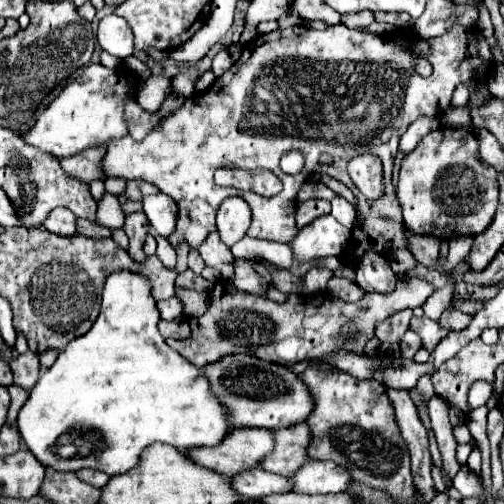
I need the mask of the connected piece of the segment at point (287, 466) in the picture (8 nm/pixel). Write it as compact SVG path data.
M302 422L290 428L276 428L272 432L276 448L272 456L266 460L266 464L262 464L262 468L282 476L294 476L302 468L302 464L310 460L308 458L308 446L312 440L310 428L308 424Z

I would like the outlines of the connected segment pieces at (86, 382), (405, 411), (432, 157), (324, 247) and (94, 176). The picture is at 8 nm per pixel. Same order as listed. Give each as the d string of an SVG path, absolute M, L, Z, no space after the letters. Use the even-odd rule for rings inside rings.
M130 272L108 276L94 326L84 336L70 340L70 344L58 354L56 362L42 372L28 402L18 414L22 440L44 466L62 472L76 472L90 466L116 476L136 468L144 448L154 442L186 450L196 446L216 446L230 436L232 426L228 420L228 408L212 394L204 370L190 364L164 342L156 328L158 320L156 300L150 294L150 282L144 276Z
M386 388L388 400L394 408L394 416L396 422L400 426L402 438L410 450L412 456L412 476L414 476L414 484L418 488L418 492L426 498L426 502L430 502L438 492L434 488L432 476L430 476L430 450L428 450L428 436L426 436L426 428L422 426L416 406L410 398L410 390L396 390L396 388Z
M448 126L424 136L418 148L403 158L396 184L406 230L412 234L428 234L444 242L482 234L494 218L498 192L496 170L486 162L482 168L474 130Z
M322 216L300 228L290 246L298 262L312 262L328 256L342 256L350 238L352 232L348 228L342 228L332 216Z
M106 144L88 148L86 152L80 152L78 156L70 156L66 160L60 160L62 170L70 172L70 176L76 176L82 182L92 182L92 180L106 180L104 168L102 168L102 158L106 154Z

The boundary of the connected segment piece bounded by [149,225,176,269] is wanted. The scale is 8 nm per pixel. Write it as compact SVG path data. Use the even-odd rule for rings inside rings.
M149 225L149 233L151 233L157 240L156 255L161 260L163 265L169 269L176 267L176 252L170 245L168 240L160 236L155 229Z

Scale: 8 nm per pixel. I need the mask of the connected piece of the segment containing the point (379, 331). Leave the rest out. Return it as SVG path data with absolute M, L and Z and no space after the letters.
M406 308L406 310L396 312L394 316L378 322L376 328L374 328L376 338L382 338L386 342L400 342L402 336L404 336L404 332L408 330L410 318L412 318L412 310Z

